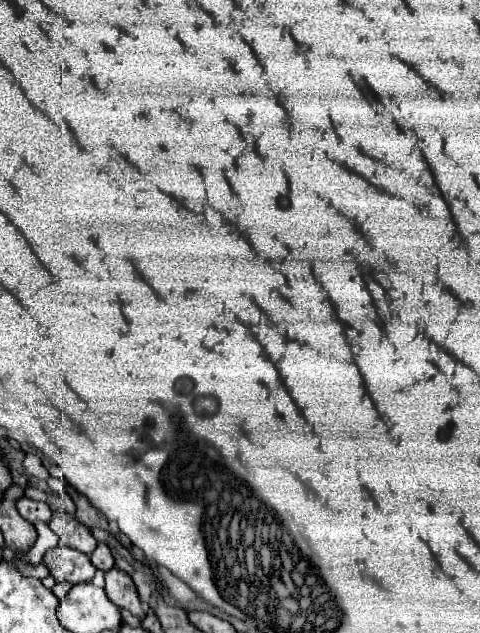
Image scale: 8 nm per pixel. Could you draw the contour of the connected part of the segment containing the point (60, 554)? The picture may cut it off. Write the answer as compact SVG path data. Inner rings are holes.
M56 546L50 552L46 552L44 566L50 570L56 582L70 582L70 584L92 582L96 574L90 556L68 546Z

